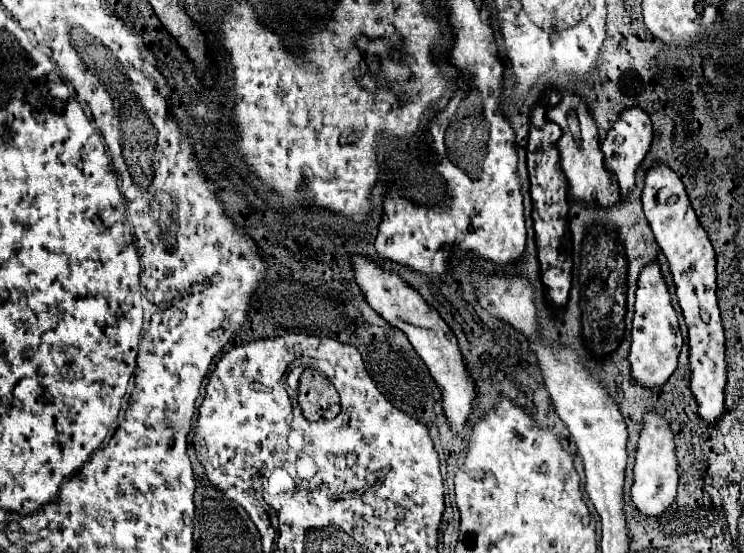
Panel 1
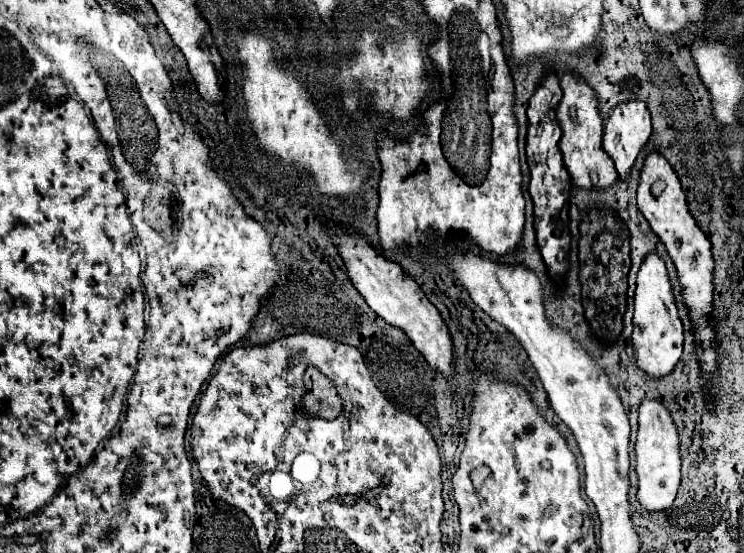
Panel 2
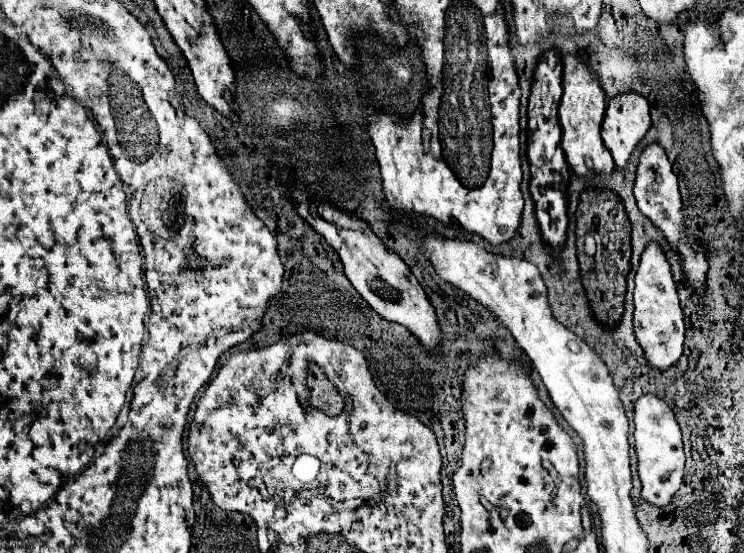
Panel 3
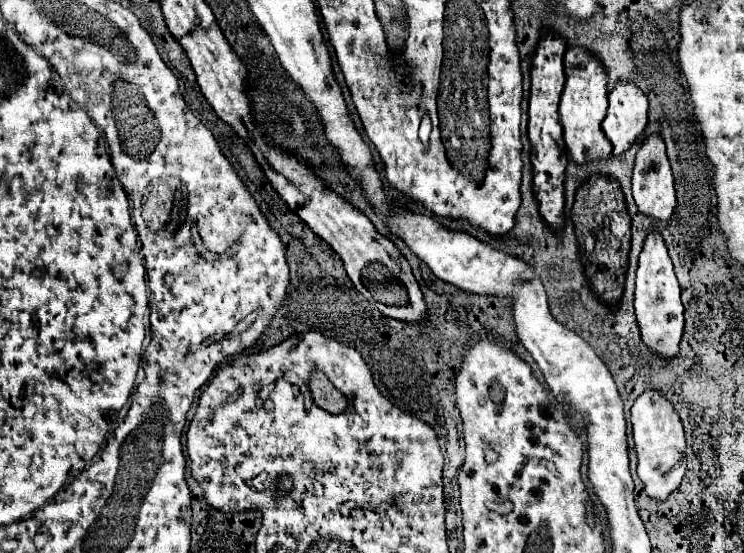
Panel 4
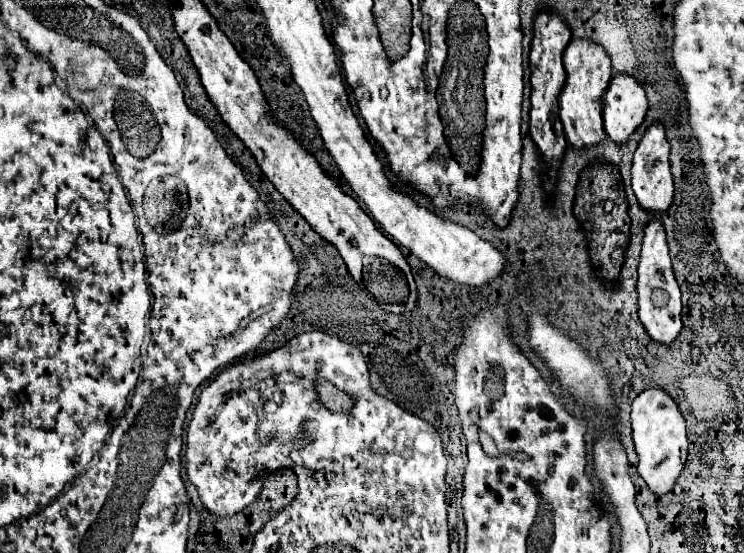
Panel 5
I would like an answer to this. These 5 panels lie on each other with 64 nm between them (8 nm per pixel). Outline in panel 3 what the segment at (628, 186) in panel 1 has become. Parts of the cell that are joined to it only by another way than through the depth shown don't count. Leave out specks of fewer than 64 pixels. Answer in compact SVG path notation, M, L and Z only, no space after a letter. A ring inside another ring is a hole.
M626 92L608 100L602 122L602 138L618 168L624 168L636 144L650 128L650 104L636 92Z

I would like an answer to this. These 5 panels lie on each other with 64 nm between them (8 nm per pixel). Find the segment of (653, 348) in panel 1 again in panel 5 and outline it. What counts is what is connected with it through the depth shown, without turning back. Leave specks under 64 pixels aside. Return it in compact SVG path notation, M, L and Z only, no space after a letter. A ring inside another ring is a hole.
M652 218L644 228L644 242L642 242L642 254L640 254L640 266L638 266L638 316L646 328L646 332L652 336L652 340L660 344L672 344L676 336L682 330L682 304L680 304L680 288L672 272L672 264L668 260L668 244L666 244L666 232L662 226L662 220Z

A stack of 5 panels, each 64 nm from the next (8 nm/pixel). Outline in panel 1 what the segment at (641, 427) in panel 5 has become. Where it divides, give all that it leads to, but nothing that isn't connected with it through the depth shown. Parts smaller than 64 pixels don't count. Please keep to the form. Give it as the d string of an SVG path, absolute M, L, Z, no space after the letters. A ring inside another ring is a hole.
M644 412L644 424L640 430L640 440L636 448L636 464L634 464L634 484L632 484L632 502L646 516L660 516L676 498L678 488L678 460L676 460L676 444L670 422L654 412Z

